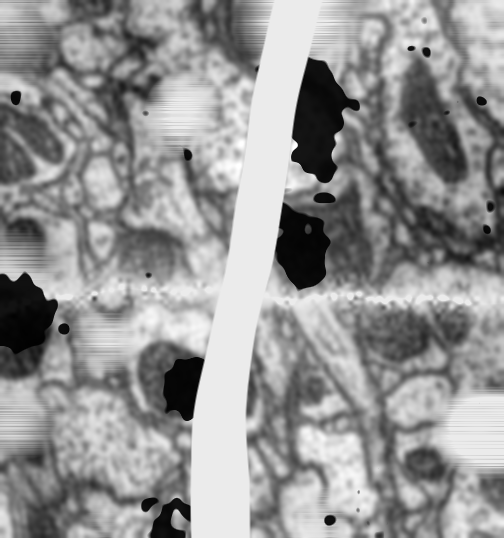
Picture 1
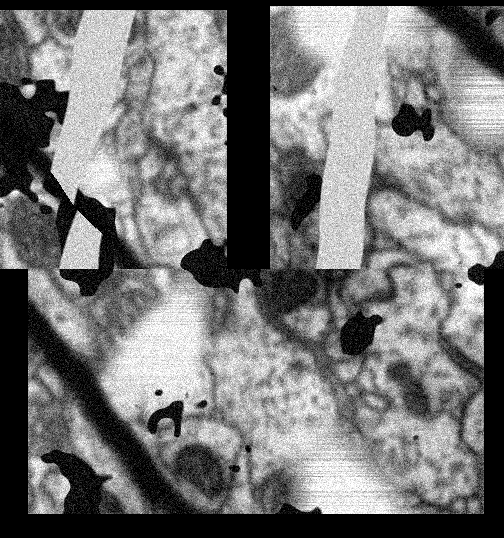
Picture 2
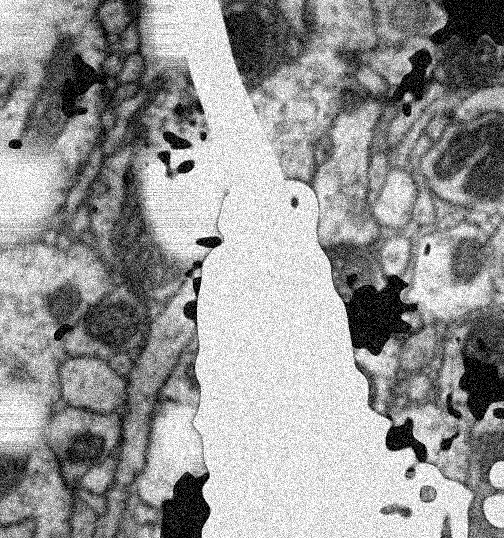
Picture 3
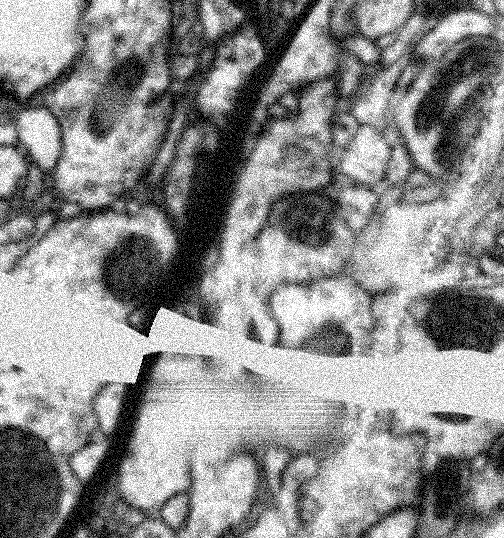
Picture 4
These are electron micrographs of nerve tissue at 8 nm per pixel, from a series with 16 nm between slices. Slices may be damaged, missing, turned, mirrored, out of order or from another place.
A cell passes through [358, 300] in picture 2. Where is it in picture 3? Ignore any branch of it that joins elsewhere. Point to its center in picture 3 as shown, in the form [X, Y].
[114, 15]

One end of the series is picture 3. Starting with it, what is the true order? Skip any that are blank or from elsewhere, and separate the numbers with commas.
3, 1, 4, 2

